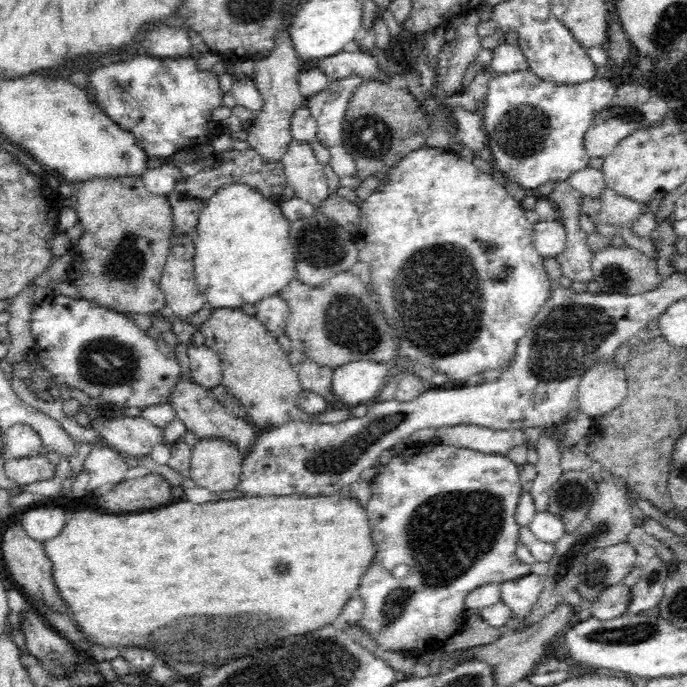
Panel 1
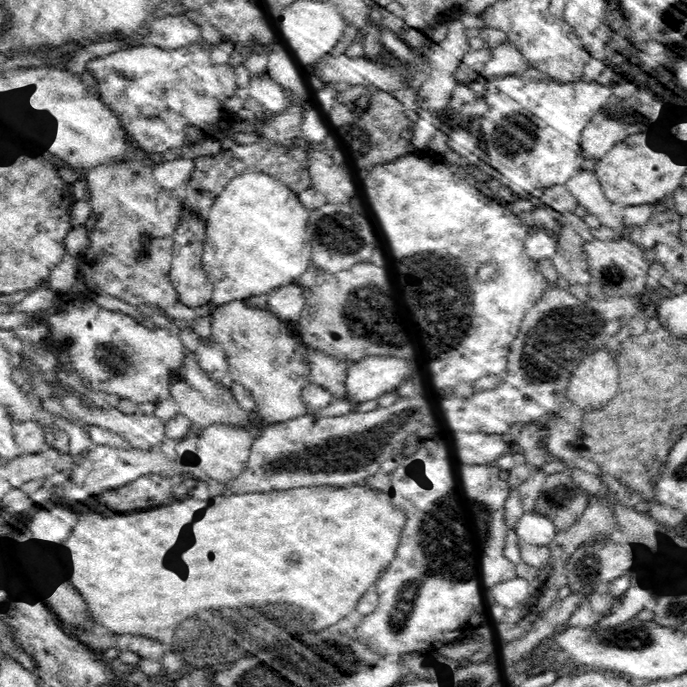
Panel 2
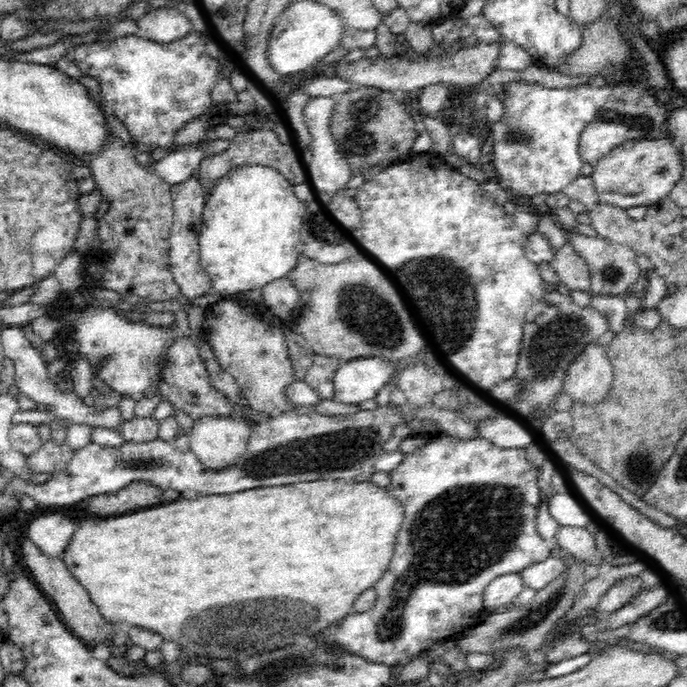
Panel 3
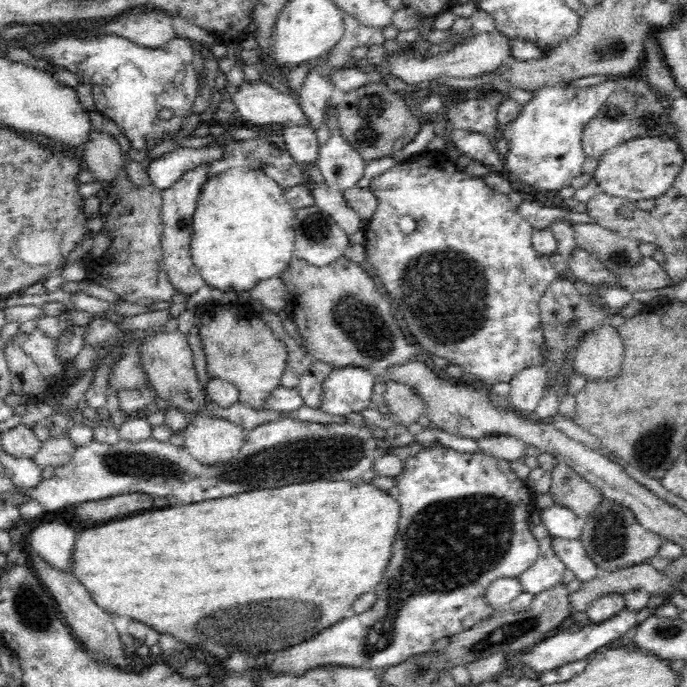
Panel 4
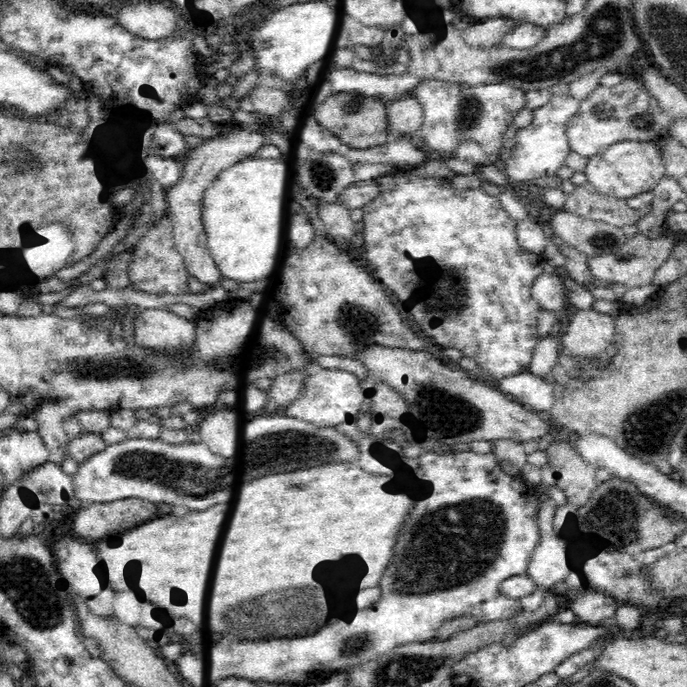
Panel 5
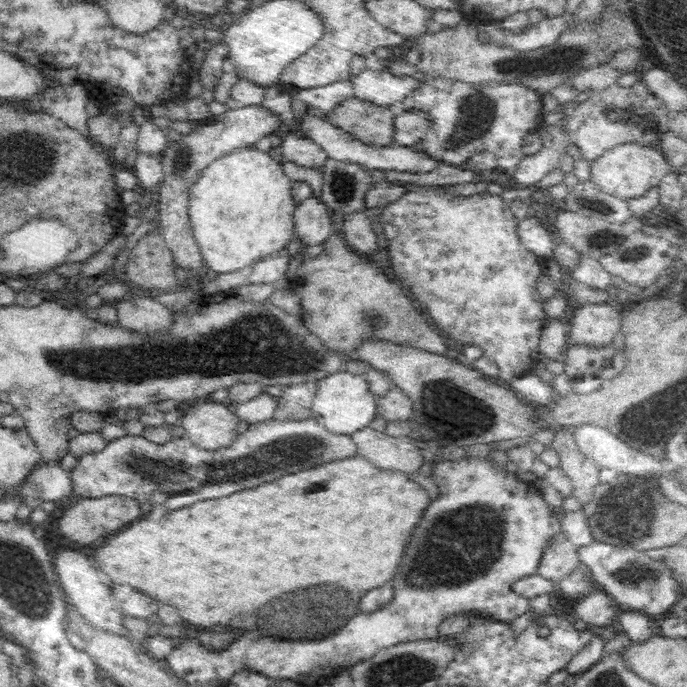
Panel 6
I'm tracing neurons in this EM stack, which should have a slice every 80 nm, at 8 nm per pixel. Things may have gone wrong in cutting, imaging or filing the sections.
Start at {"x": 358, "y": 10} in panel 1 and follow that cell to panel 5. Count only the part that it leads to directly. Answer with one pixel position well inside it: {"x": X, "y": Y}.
{"x": 302, "y": 33}

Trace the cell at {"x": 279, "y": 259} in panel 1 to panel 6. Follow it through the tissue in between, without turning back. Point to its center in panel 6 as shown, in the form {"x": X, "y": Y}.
{"x": 241, "y": 209}

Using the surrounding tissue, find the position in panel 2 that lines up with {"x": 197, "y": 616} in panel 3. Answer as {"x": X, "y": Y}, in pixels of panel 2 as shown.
{"x": 201, "y": 617}

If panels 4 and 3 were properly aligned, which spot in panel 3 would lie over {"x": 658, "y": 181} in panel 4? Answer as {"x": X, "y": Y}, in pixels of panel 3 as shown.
{"x": 652, "y": 186}

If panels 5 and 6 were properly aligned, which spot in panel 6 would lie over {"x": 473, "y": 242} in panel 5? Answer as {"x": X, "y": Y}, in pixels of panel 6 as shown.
{"x": 482, "y": 244}

